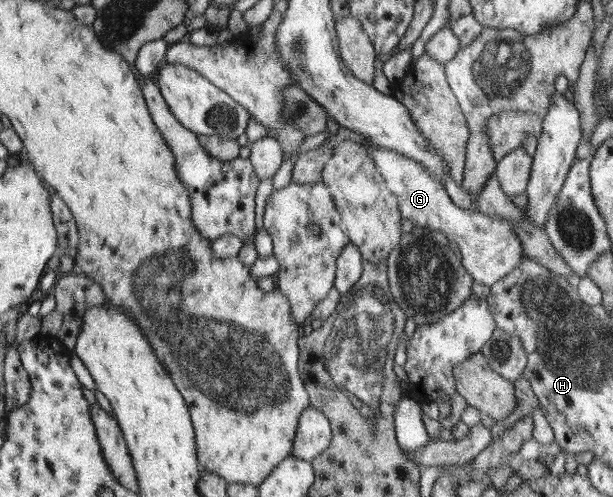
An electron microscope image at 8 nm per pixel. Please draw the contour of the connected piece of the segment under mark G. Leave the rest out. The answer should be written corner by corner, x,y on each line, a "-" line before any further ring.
372,141
365,143
364,148
380,170
386,185
397,195
398,207
406,223
428,226
429,229
445,234
449,241
456,242
462,254
462,265
474,280
493,286
526,259
522,242
512,231
510,220
487,216
477,208
461,209
451,201
443,185
434,180
420,162
400,152
384,149

